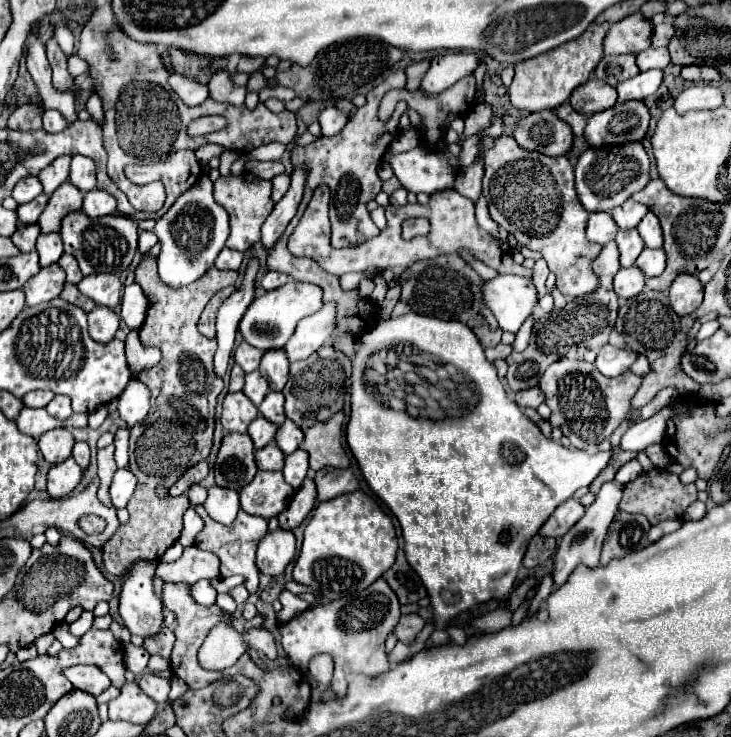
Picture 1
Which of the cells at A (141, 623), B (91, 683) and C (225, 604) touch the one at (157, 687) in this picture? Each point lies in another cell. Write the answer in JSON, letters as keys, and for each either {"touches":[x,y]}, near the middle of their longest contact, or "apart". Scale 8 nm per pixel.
{"A":"apart","B":"apart","C":"apart"}

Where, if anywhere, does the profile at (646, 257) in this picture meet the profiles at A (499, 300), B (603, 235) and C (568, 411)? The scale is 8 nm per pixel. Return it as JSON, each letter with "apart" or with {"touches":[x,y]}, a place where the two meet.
{"A":"apart","B":"apart","C":"apart"}

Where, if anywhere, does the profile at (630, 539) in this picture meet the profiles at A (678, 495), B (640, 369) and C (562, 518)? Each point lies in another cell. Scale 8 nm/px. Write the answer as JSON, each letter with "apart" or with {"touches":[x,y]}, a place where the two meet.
{"A":{"touches":[645,516]},"B":"apart","C":"apart"}

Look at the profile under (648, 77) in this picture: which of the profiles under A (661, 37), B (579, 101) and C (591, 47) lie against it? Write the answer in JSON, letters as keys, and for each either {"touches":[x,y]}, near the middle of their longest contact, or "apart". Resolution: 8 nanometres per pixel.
{"A":"apart","B":{"touches":[616,93]},"C":"apart"}

